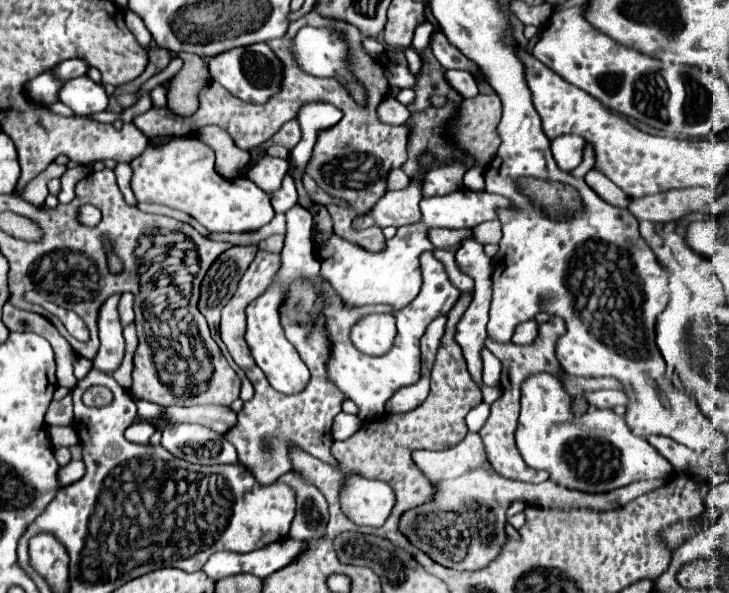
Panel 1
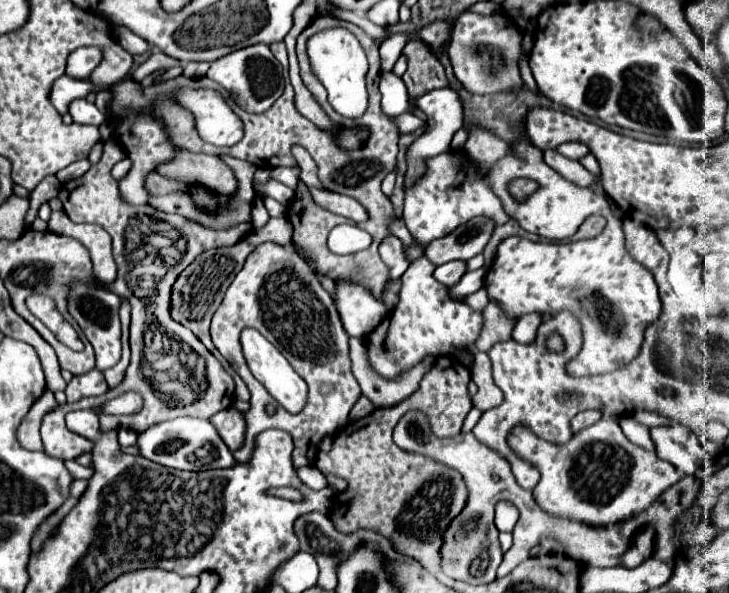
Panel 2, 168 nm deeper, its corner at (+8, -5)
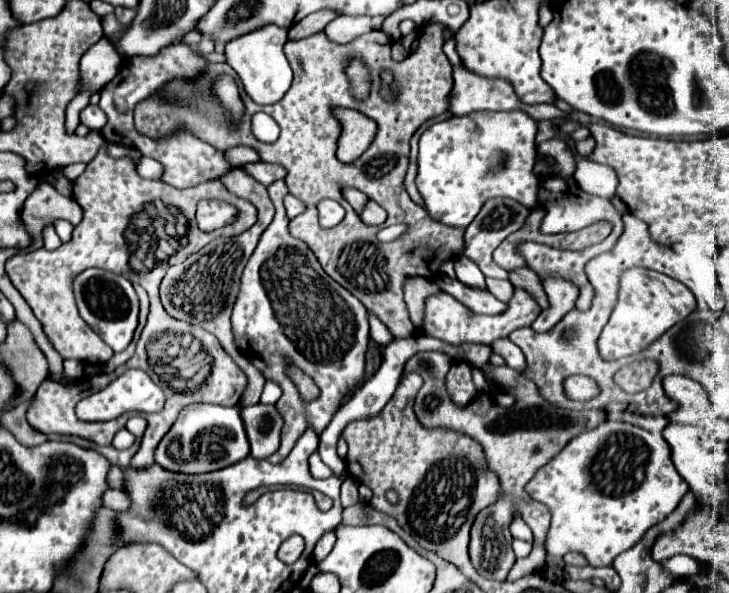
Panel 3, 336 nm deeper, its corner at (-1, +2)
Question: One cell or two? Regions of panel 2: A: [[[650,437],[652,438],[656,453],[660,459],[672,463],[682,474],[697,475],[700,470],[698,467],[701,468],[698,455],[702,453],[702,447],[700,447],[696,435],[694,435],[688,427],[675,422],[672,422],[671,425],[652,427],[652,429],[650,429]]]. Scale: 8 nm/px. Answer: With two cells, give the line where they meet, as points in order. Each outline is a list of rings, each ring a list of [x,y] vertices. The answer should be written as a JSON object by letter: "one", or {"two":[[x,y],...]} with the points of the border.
{"A":"one"}

